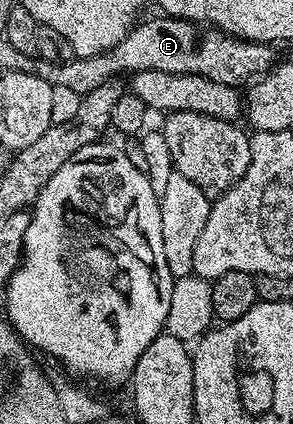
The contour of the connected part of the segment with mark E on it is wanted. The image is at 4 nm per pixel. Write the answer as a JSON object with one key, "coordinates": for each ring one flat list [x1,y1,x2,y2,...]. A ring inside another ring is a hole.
{"coordinates":[[159,18,148,19,145,23,137,22,128,32,128,36,118,41,118,45,89,59,72,57,69,58,69,63,64,63,61,67,43,61,37,62,35,74,53,87,66,86,80,96,104,86,105,83,113,82,118,77,115,75,131,77,137,71,201,75,215,83,240,89,249,81,267,75,277,62,276,55,272,52,275,50,269,44,238,39,215,29,205,30,208,32,200,39,199,33,196,32,199,31,197,24,189,23,187,19]]}

